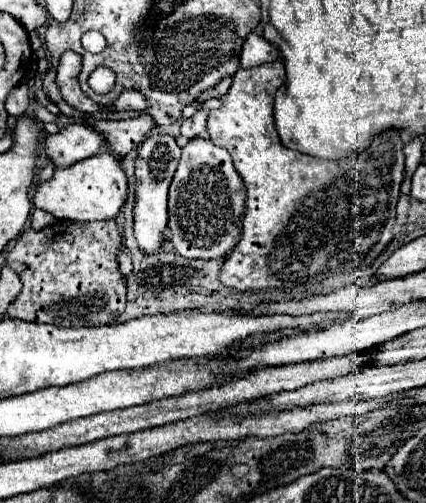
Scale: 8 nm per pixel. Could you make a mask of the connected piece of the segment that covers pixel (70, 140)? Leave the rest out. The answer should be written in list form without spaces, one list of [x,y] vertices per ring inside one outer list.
[[[77,122],[65,126],[59,134],[47,136],[45,150],[57,168],[67,168],[79,160],[95,156],[105,144],[107,140],[103,140],[101,132],[89,128],[85,122]]]

